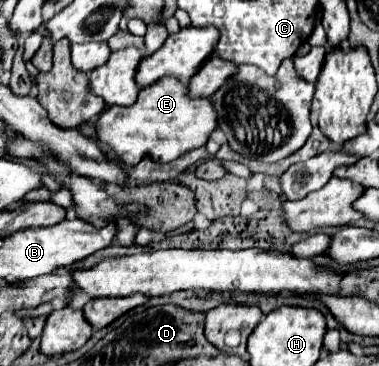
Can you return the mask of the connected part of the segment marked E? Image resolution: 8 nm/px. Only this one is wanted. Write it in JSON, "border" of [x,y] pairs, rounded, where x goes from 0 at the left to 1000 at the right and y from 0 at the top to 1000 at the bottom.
{"border":[[[441,210],[377,238],[351,287],[277,287],[256,325],[256,380],[277,391],[330,451],[361,451],[377,429],[441,445],[483,418],[546,391],[551,363],[567,352],[573,320],[551,270],[493,265],[493,232]]]}

